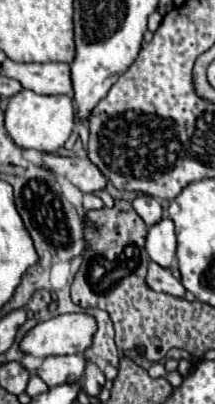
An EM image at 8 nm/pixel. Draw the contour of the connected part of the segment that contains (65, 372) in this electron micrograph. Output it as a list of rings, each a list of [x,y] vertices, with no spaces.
[[[58,355],[58,357],[46,357],[42,365],[36,369],[36,375],[48,385],[60,385],[72,379],[80,379],[84,375],[86,359],[84,355]]]

